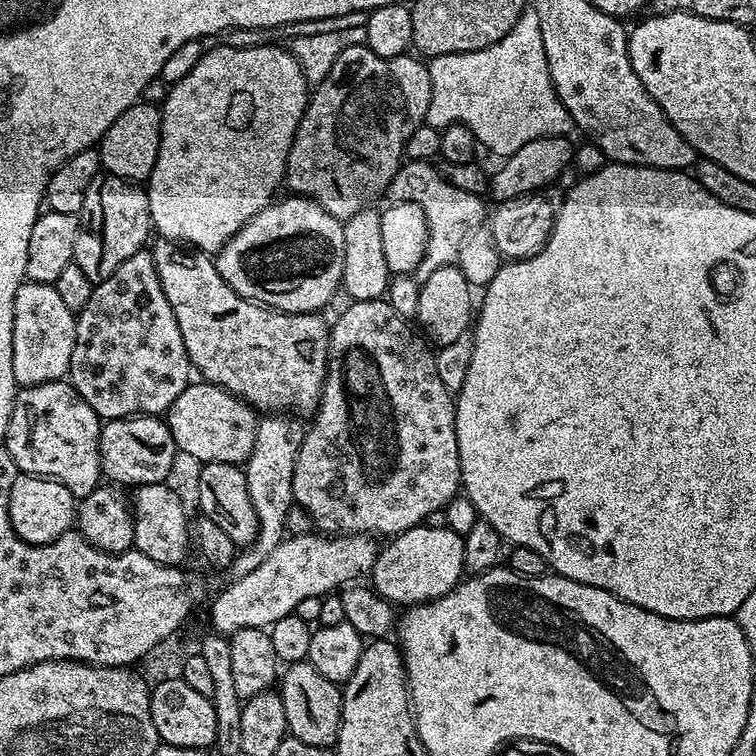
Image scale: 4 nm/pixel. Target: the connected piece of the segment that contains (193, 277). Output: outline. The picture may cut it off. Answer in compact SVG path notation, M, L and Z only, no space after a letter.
M160 238L157 241L150 248L152 261L162 282L162 294L166 294L166 302L170 302L174 318L178 318L178 330L182 330L182 342L186 342L189 365L195 371L197 368L207 383L217 384L240 397L257 413L280 414L285 410L315 413L328 369L330 325L322 316L315 312L278 312L255 300L246 300L225 282L222 274L218 274L216 261L209 253L175 240Z

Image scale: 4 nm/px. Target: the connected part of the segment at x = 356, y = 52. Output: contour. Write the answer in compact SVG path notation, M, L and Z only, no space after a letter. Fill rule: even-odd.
M367 44L342 51L326 78L311 89L302 122L296 127L288 155L287 191L313 200L341 222L369 207L376 202L372 200L387 193L394 174L398 174L401 164L405 163L408 139L427 121L431 93L427 63L415 55L405 54L387 60L374 54Z

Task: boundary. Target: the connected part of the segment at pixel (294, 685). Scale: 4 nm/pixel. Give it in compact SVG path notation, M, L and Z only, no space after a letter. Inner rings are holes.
M301 662L287 665L283 669L278 680L278 691L282 706L286 706L286 722L291 739L306 742L306 746L332 748L336 743L336 735L340 732L341 685L318 674L312 664Z

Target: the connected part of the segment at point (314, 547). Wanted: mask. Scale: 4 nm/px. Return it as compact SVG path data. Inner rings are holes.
M309 534L304 536L288 536L280 541L277 548L268 555L262 566L255 567L245 576L236 576L233 584L228 584L212 600L212 624L217 633L231 634L239 628L271 628L278 618L286 618L295 613L298 602L311 596L327 596L351 585L359 576L367 577L371 573L378 544L367 534L346 536L343 534Z

